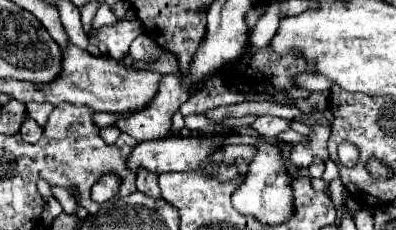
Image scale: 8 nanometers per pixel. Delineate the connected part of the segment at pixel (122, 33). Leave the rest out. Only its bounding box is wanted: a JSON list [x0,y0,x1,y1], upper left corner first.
[87,20,141,58]

